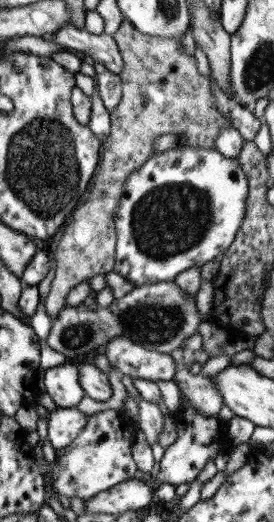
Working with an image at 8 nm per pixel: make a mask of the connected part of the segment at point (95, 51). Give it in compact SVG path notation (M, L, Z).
M69 24L62 25L55 33L49 33L42 37L52 39L63 50L89 55L91 59L100 63L111 73L118 75L122 70L122 57L115 40L103 32L93 35L93 33L87 33L84 28L79 29Z

